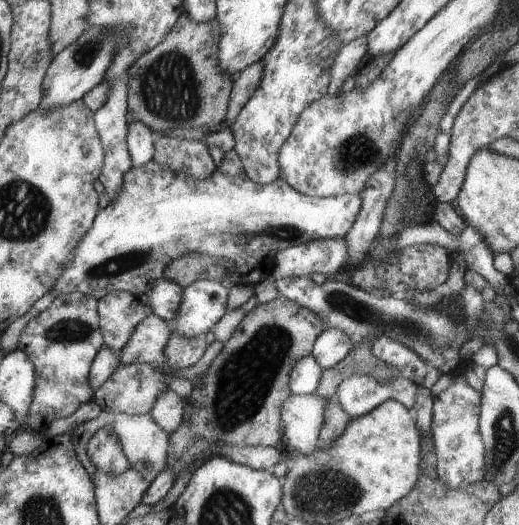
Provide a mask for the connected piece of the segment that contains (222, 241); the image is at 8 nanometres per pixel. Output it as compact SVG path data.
M234 148L224 153L223 160L216 165L215 172L212 172L207 178L202 179L188 177L188 174L174 171L171 167L160 165L151 159L147 164L140 167L131 167L131 170L127 171L127 174L124 176L123 186L120 186L116 194L116 199L95 215L91 230L88 230L87 234L84 234L83 238L78 242L76 249L72 252L72 259L64 263L63 272L58 278L58 282L54 284L53 289L59 291L60 294L69 294L73 291L77 291L85 296L91 295L97 300L115 291L125 291L138 297L146 297L152 291L154 284L162 278L162 274L165 268L167 268L167 265L173 262L177 257L182 257L189 253L197 253L211 257L212 259L225 259L233 263L235 265L234 271L222 282L228 289L238 284L255 286L267 277L270 266L274 262L274 256L280 250L289 248L290 246L300 245L310 240L317 240L321 237L344 237L351 230L353 223L356 221L356 216L360 211L361 205L362 200L357 193L331 197L312 197L298 193L293 187L288 185L288 182L285 181L284 178L279 178L266 185L259 185L250 178L247 178L247 175L242 169L241 159Z

